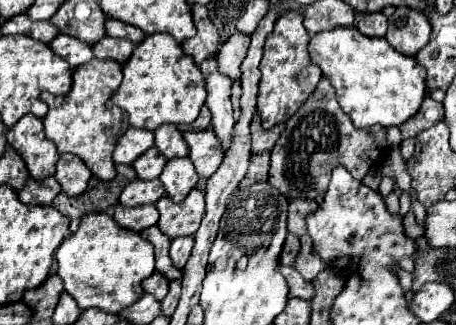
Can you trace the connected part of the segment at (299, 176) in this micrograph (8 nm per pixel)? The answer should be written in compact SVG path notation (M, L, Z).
M323 76L317 90L303 102L303 106L285 122L285 130L271 150L269 184L281 190L287 198L309 198L323 196L331 170L345 166L353 178L363 182L365 174L387 156L387 128L369 126L355 128L349 114L341 110L335 100L335 90Z

